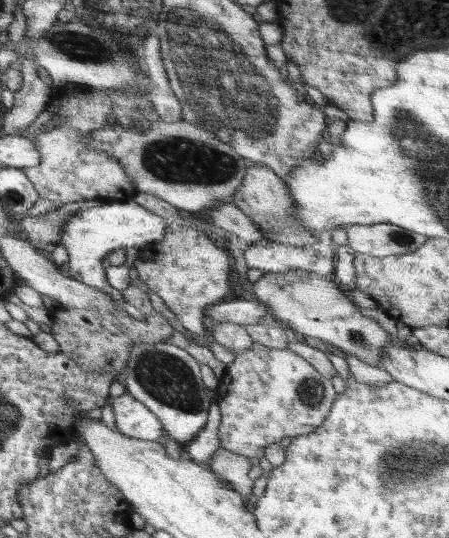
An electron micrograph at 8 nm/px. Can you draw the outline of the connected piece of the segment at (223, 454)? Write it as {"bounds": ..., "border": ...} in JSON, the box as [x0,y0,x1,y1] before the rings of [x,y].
{"bounds":[207,448,254,496],"border":[[[219,448],[215,456],[209,460],[207,468],[221,480],[228,481],[242,496],[252,494],[254,480],[247,475],[252,464],[247,457]]]}

